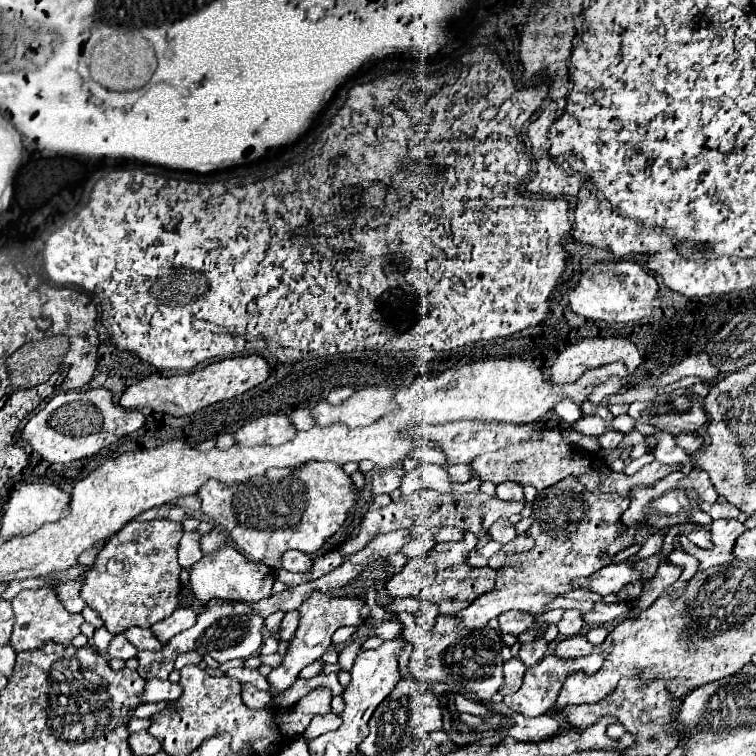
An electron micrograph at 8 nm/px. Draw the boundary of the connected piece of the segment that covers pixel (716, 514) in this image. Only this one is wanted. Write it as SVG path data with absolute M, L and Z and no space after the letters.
M715 502L715 504L705 504L705 506L701 506L701 510L709 512L711 518L737 518L737 516L741 514L741 510L735 508L735 506L729 504L729 502L723 502L723 504L719 504L719 502Z

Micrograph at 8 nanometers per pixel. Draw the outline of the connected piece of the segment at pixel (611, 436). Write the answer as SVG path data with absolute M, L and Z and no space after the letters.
M607 430L603 436L599 436L599 444L601 444L605 450L617 448L621 440L623 440L623 434L621 434L621 432L615 432L615 430Z

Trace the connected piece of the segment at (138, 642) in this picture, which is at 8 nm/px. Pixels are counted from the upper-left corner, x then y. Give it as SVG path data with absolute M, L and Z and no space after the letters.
M131 626L123 632L123 636L137 648L137 650L161 650L163 646L155 640L151 630L143 630L137 626Z

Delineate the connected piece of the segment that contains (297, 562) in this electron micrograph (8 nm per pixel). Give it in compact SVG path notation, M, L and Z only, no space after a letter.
M287 550L281 556L281 566L289 572L307 572L307 568L311 568L311 558L303 552L297 550Z

